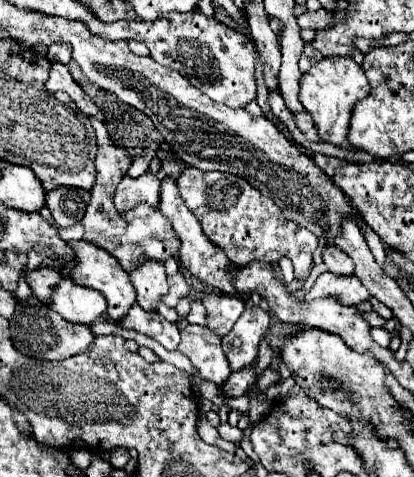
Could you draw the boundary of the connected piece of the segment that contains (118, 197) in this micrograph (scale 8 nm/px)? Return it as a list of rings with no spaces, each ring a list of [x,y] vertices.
[[[172,161],[172,163],[162,163],[158,173],[144,173],[144,175],[140,175],[136,179],[126,175],[120,181],[120,185],[116,189],[116,195],[114,195],[114,205],[116,205],[118,213],[134,209],[138,203],[146,203],[150,207],[158,207],[162,179],[166,175],[178,177],[182,169],[184,169],[184,165],[180,165],[178,161]]]

